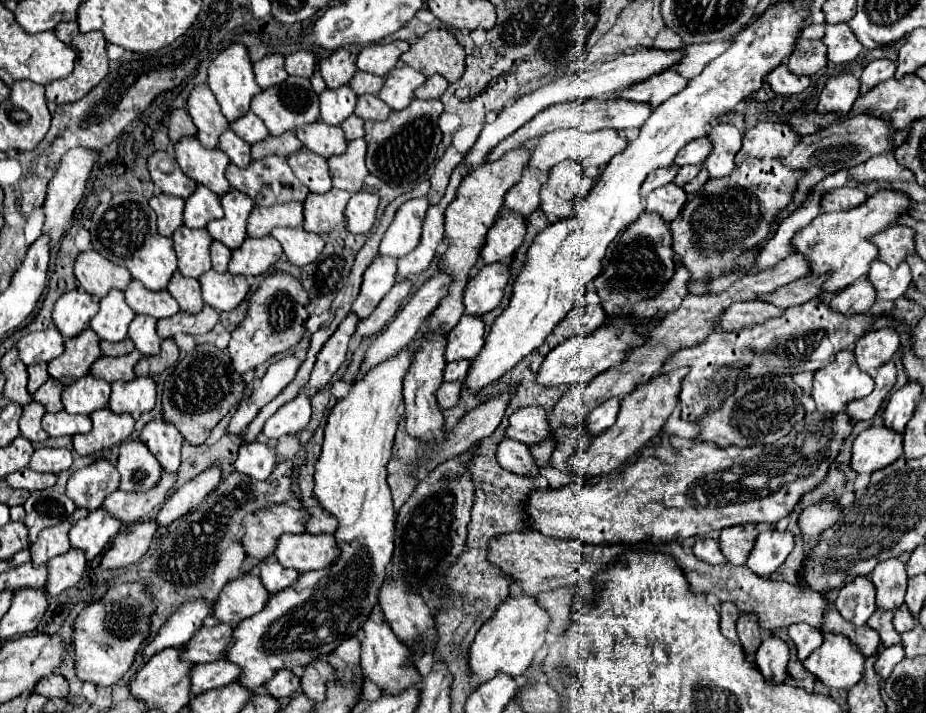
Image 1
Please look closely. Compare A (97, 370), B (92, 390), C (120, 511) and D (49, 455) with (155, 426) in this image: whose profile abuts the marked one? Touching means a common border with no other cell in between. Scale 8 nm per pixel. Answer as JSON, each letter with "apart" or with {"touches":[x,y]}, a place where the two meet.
{"A":"apart","B":"apart","C":{"touches":[169,471]},"D":"apart"}

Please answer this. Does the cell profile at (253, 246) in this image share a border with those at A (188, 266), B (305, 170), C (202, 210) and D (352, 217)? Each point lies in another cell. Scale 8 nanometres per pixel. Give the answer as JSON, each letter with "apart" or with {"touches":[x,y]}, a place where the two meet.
{"A":"apart","B":"apart","C":"apart","D":"apart"}

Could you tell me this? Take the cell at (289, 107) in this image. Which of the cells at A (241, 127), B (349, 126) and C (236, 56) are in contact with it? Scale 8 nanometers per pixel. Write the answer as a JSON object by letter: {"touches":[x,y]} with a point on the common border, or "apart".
{"A":{"touches":[261,119]},"B":"apart","C":{"touches":[252,99]}}

